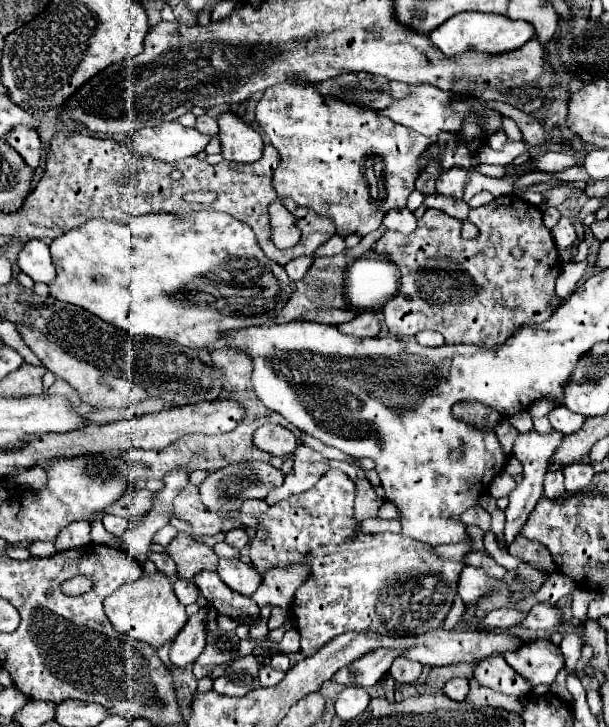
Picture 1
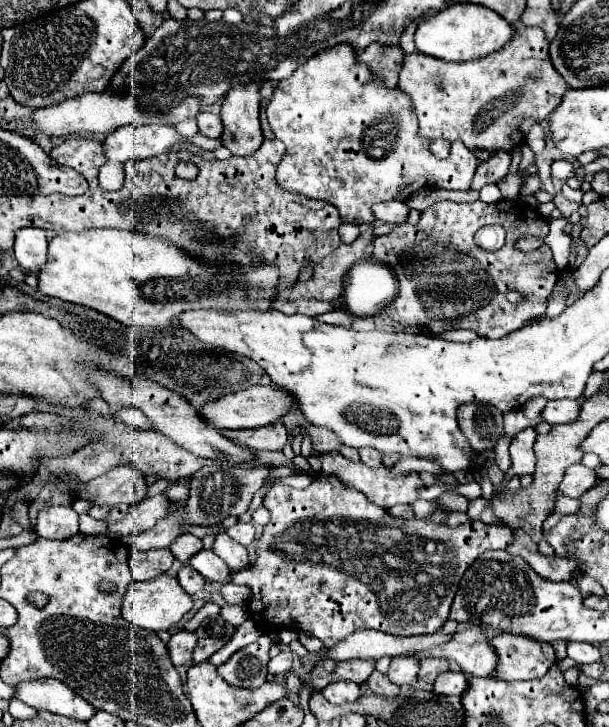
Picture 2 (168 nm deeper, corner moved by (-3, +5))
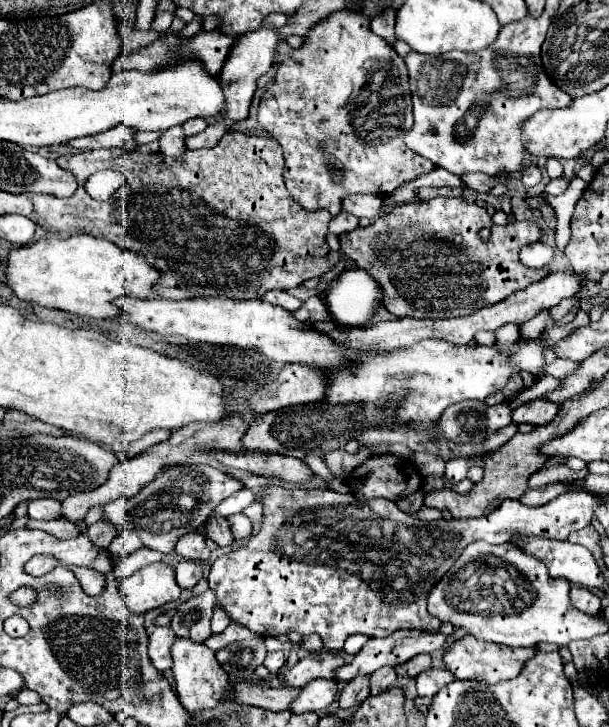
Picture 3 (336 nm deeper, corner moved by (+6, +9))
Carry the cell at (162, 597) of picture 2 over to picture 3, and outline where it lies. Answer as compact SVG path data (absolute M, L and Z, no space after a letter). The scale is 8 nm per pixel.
M157 561L141 567L131 577L125 577L119 583L119 593L131 611L145 613L153 607L177 601L181 587L175 581L175 569L163 561Z

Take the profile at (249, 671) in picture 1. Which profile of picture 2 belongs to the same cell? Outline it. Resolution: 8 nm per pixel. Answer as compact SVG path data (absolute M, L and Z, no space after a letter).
M262 635L254 643L236 651L222 667L218 667L218 673L230 685L248 687L248 689L260 687L266 681L270 647L272 647L272 641L266 635Z

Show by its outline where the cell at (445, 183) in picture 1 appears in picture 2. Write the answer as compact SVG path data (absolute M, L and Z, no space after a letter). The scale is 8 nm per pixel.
M342 45L342 47L334 47L334 51L322 51L322 55L314 55L308 59L308 63L304 63L302 67L298 67L298 71L292 73L292 77L288 79L282 79L276 87L274 87L274 95L270 97L268 101L268 107L266 107L266 115L268 115L268 123L270 123L270 129L272 133L286 145L286 155L282 157L280 165L278 165L278 171L276 171L276 183L280 189L288 191L288 193L298 193L298 195L304 195L304 197L310 197L310 199L322 199L322 201L328 201L332 203L334 207L338 207L340 211L340 217L344 223L352 223L352 225L362 225L362 223L376 223L376 217L372 213L372 205L376 203L382 203L382 201L406 201L412 193L424 189L424 187L440 187L440 189L448 189L448 191L468 191L470 189L470 183L472 183L472 177L474 177L474 171L478 167L478 161L476 157L462 145L462 143L454 143L452 149L450 149L450 155L446 159L436 159L432 153L430 153L430 141L420 137L418 135L418 119L414 115L414 111L410 111L410 99L406 99L406 95L402 95L396 89L388 89L382 81L376 81L368 67L364 63L358 63L356 61L356 55L354 51L350 51L350 47Z

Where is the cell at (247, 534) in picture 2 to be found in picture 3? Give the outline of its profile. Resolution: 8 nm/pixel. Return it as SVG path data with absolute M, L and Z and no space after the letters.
M243 513L229 515L227 521L229 521L229 527L231 527L235 539L247 539L247 537L251 535L251 529L253 529L253 527L251 527L251 521L249 521Z

